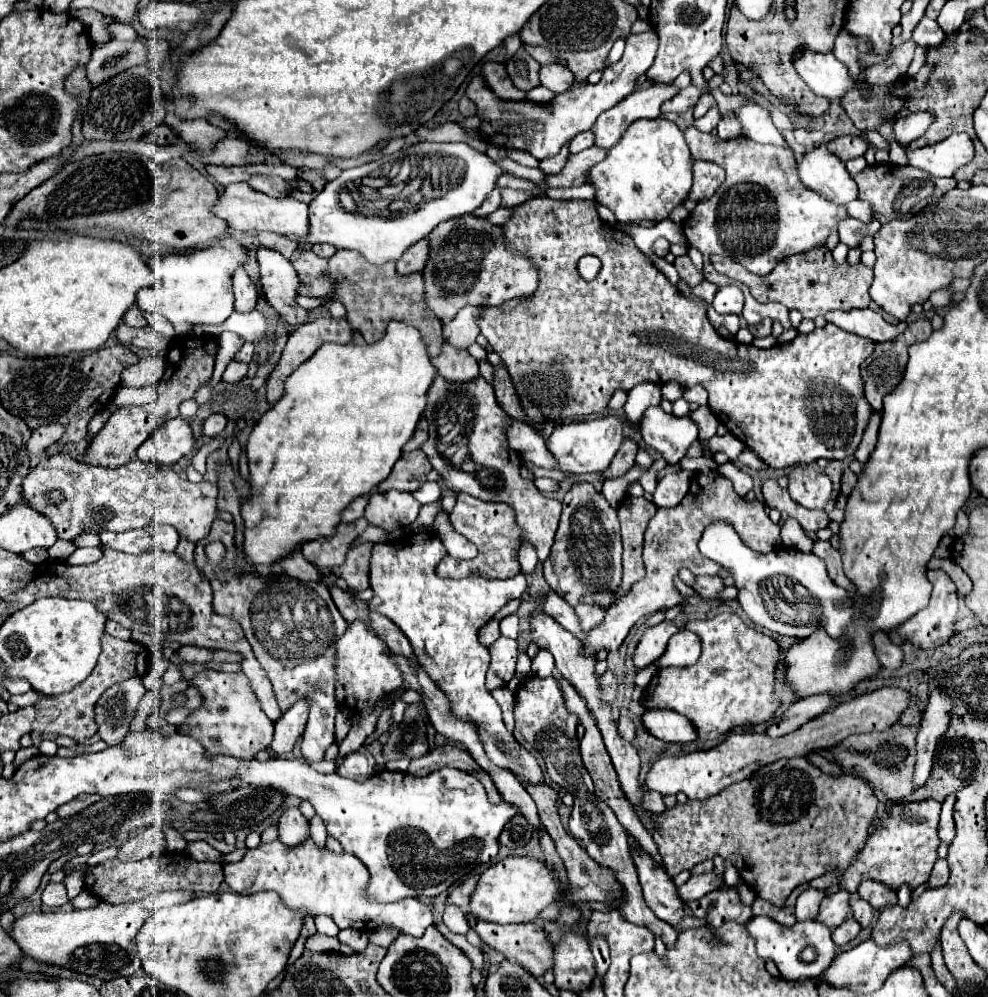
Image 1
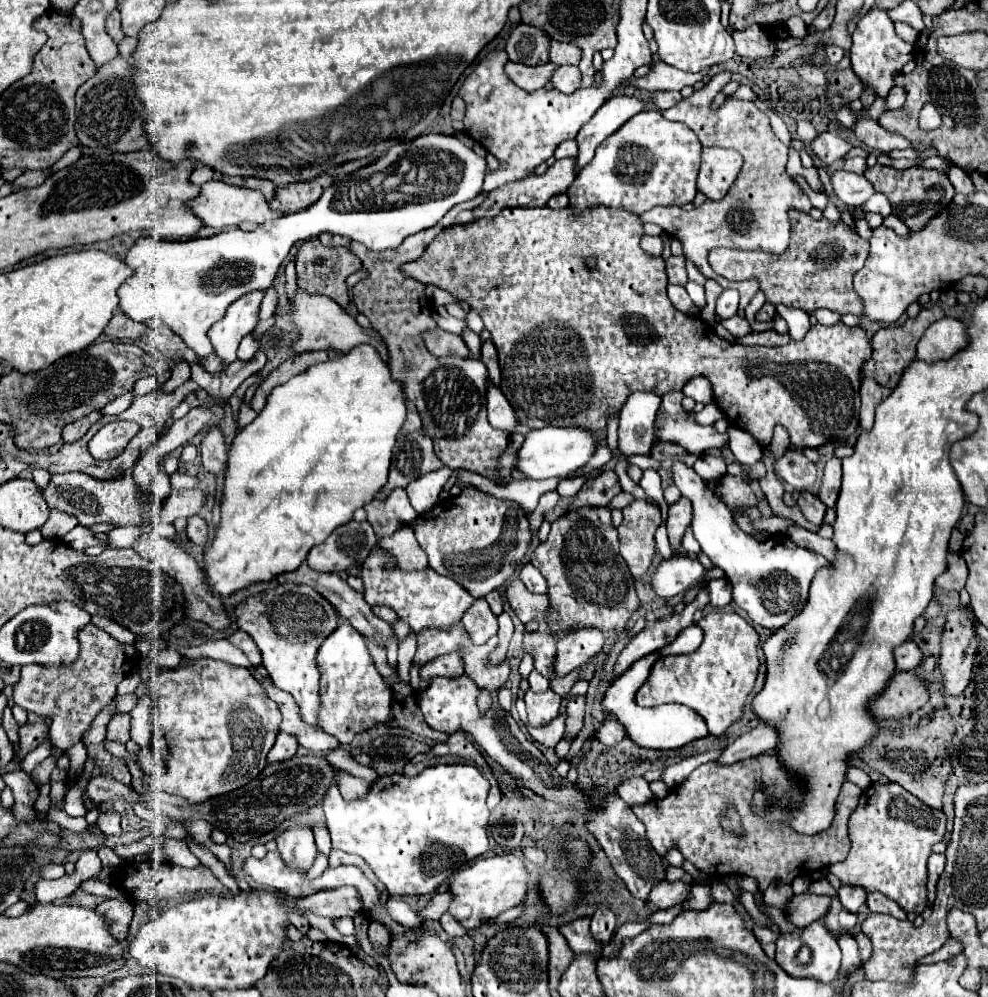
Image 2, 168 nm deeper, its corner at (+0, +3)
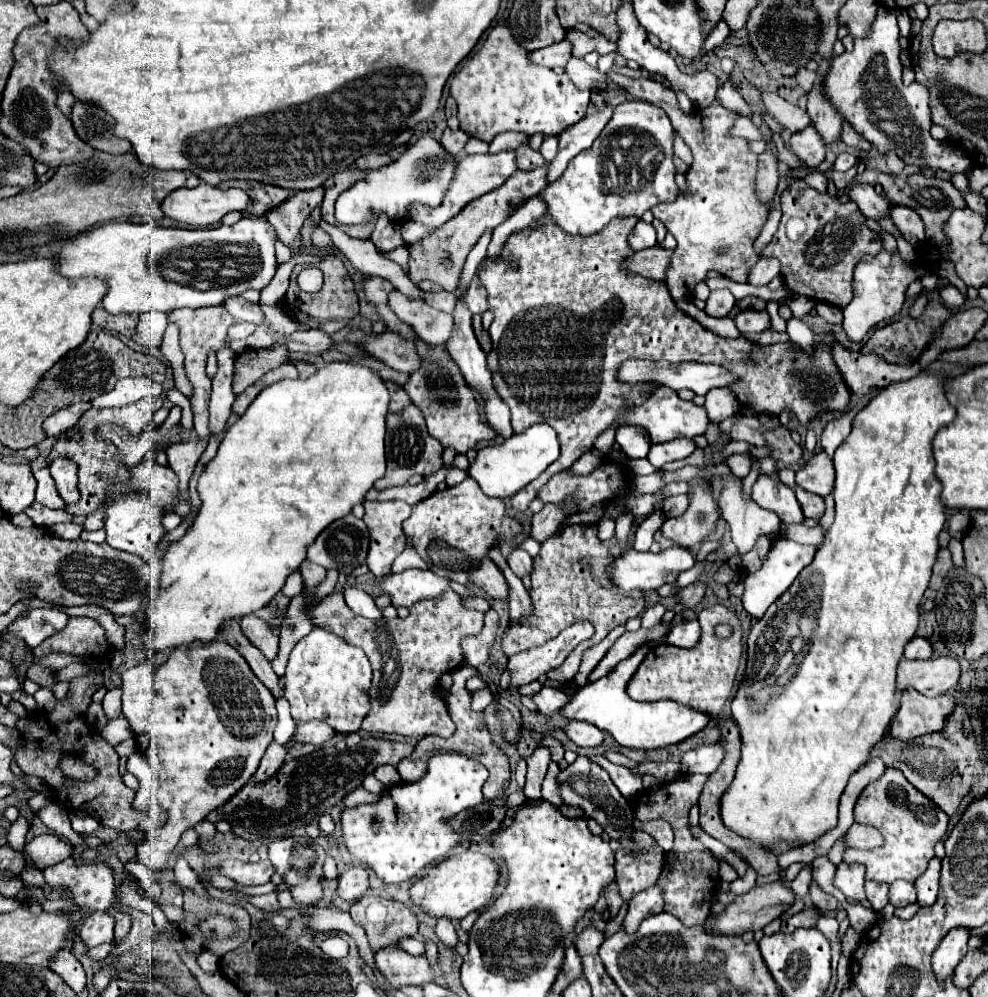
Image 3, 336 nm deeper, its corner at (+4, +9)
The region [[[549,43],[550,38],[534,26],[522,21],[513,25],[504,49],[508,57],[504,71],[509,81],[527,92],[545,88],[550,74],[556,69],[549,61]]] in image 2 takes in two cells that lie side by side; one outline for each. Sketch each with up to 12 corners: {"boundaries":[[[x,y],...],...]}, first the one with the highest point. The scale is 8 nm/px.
{"boundaries":[[[513,25],[504,51],[528,67],[549,63],[550,38],[542,30]],[[507,61],[504,71],[527,92],[545,88],[556,66],[534,67]]]}

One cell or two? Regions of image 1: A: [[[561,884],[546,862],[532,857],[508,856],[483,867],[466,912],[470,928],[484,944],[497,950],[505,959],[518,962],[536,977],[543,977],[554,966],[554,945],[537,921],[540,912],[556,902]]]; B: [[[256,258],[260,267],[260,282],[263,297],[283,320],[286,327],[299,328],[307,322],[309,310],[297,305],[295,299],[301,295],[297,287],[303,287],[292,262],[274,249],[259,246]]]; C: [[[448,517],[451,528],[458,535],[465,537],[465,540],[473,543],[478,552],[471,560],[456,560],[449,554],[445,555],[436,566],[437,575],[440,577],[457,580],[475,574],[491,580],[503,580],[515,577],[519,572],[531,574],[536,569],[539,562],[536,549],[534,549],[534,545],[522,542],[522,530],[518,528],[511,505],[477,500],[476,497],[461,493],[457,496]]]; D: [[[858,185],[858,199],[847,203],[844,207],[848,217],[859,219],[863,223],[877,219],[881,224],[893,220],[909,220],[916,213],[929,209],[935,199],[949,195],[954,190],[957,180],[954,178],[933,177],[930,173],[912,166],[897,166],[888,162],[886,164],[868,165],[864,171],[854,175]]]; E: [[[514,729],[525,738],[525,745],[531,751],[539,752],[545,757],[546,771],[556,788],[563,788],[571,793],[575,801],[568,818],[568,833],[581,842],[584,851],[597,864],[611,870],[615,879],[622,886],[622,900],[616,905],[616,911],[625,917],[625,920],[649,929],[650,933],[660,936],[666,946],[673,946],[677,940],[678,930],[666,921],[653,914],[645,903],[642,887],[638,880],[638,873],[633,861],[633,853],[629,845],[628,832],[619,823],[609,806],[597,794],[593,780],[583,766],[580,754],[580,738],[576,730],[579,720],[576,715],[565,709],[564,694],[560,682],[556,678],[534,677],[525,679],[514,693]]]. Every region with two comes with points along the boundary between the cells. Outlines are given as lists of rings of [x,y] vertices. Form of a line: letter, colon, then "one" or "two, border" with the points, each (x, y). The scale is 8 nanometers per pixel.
A: two, border (466, 915), (472, 914), (477, 918), (499, 923), (536, 921)
B: one
C: two, border (523, 543), (517, 552), (520, 571)
D: two, border (858, 199), (866, 200), (869, 203), (873, 209), (873, 219)
E: one

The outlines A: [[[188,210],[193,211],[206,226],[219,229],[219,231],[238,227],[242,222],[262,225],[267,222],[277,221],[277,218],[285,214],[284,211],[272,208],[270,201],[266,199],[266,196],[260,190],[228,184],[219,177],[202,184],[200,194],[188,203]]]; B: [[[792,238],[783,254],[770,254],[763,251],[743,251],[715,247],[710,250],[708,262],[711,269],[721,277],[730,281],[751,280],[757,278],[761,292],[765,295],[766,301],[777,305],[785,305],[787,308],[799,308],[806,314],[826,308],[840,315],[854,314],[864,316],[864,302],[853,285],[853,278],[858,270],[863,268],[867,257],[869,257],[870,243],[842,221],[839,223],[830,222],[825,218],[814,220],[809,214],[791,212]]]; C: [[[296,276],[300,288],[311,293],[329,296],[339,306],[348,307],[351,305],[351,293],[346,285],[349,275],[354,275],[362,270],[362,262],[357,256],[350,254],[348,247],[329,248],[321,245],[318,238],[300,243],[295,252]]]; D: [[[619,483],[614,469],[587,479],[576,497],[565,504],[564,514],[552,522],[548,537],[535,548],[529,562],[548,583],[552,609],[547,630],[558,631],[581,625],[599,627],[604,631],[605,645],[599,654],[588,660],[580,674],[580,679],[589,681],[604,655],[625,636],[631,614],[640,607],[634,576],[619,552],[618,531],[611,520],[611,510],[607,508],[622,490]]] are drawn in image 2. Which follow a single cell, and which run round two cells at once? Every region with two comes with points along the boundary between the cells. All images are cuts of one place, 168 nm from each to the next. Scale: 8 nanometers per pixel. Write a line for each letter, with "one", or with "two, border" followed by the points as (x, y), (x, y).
A: one
B: one
C: one
D: two, border (606, 507), (604, 505), (583, 505), (565, 511)

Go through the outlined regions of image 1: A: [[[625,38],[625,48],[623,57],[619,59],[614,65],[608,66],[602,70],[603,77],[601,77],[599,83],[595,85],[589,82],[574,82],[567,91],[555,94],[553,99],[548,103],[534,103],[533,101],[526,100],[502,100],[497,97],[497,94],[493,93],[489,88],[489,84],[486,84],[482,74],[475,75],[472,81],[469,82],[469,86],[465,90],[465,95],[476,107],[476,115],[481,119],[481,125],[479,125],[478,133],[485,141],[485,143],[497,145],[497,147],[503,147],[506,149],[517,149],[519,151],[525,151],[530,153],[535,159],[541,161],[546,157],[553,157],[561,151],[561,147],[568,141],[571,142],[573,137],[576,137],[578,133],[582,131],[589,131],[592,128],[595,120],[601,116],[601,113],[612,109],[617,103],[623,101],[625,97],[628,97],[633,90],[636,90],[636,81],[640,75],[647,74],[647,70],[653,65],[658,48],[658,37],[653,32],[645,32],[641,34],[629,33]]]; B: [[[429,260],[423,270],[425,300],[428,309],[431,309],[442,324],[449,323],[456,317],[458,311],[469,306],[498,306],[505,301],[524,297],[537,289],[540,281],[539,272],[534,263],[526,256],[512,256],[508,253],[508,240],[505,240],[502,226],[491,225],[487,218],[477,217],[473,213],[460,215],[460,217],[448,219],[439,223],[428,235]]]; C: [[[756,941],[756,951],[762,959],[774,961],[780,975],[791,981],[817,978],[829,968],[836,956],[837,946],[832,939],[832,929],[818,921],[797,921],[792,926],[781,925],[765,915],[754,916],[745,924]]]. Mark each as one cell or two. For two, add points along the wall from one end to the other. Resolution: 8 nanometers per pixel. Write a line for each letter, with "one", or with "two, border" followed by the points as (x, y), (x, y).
A: one
B: one
C: one

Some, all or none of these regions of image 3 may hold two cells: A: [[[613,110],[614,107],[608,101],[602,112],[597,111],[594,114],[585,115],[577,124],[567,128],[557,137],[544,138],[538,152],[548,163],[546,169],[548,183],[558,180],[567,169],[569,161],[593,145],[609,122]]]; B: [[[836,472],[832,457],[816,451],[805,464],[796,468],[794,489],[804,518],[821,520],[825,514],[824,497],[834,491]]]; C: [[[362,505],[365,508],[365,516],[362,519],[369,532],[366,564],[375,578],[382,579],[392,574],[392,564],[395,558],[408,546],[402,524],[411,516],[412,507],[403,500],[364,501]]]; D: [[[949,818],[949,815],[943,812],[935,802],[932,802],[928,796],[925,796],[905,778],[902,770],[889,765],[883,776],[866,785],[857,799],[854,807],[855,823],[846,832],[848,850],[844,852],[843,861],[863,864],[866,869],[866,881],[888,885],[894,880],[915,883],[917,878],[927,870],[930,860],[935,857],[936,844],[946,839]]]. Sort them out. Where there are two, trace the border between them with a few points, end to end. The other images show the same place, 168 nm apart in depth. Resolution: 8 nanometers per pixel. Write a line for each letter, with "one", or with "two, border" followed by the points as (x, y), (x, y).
A: two, border (557, 137), (556, 153), (547, 162)
B: two, border (796, 487), (800, 486), (806, 491), (811, 491), (823, 497)
C: one
D: two, border (855, 823), (866, 822), (871, 824), (881, 834), (884, 842), (872, 849), (848, 849)

